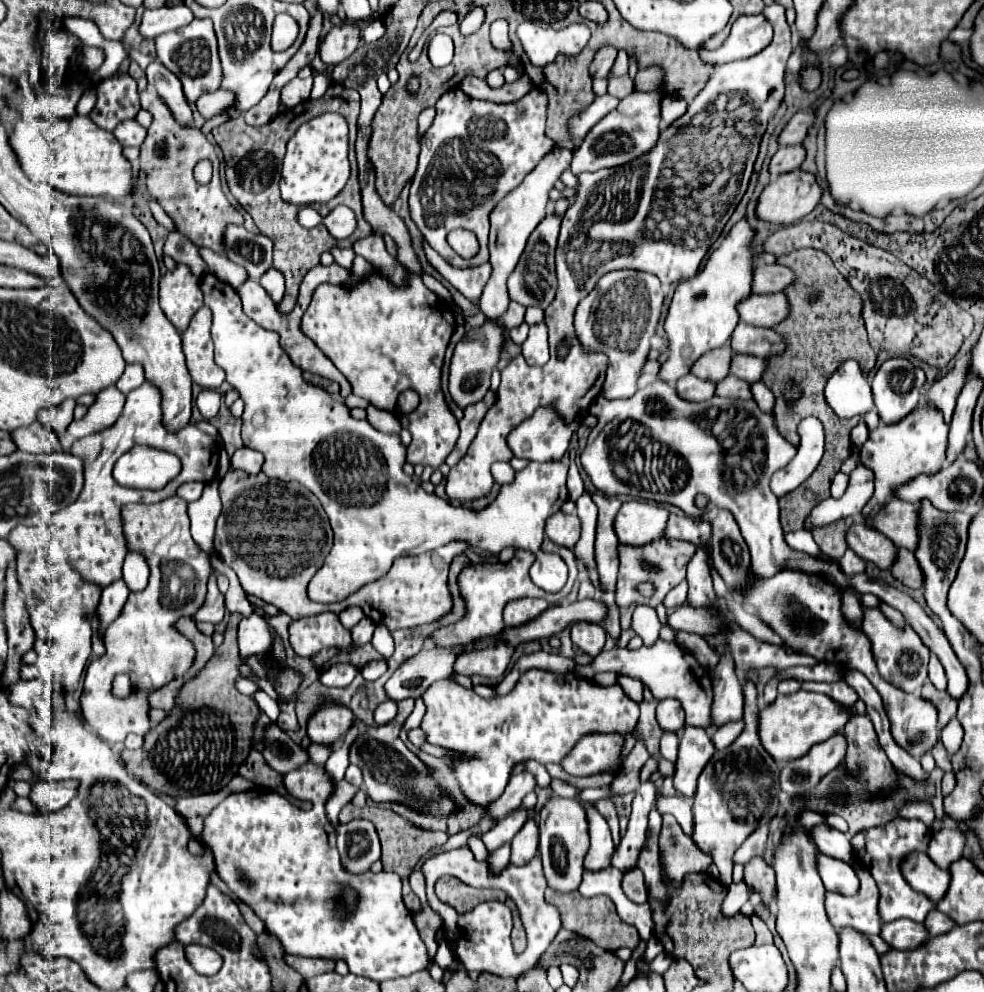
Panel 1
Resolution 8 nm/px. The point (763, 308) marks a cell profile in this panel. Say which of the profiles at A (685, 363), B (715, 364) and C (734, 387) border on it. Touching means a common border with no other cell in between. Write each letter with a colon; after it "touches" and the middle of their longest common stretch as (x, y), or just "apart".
A: touches (739, 303)
B: apart
C: apart

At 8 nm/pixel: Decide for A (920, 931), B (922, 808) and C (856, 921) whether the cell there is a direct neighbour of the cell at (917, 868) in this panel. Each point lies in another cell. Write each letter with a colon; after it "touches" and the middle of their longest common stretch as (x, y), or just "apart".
A: apart
B: apart
C: apart

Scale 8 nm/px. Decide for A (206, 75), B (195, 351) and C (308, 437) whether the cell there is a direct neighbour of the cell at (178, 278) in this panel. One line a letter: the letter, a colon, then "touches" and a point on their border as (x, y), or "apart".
A: apart
B: touches (191, 317)
C: touches (202, 291)

